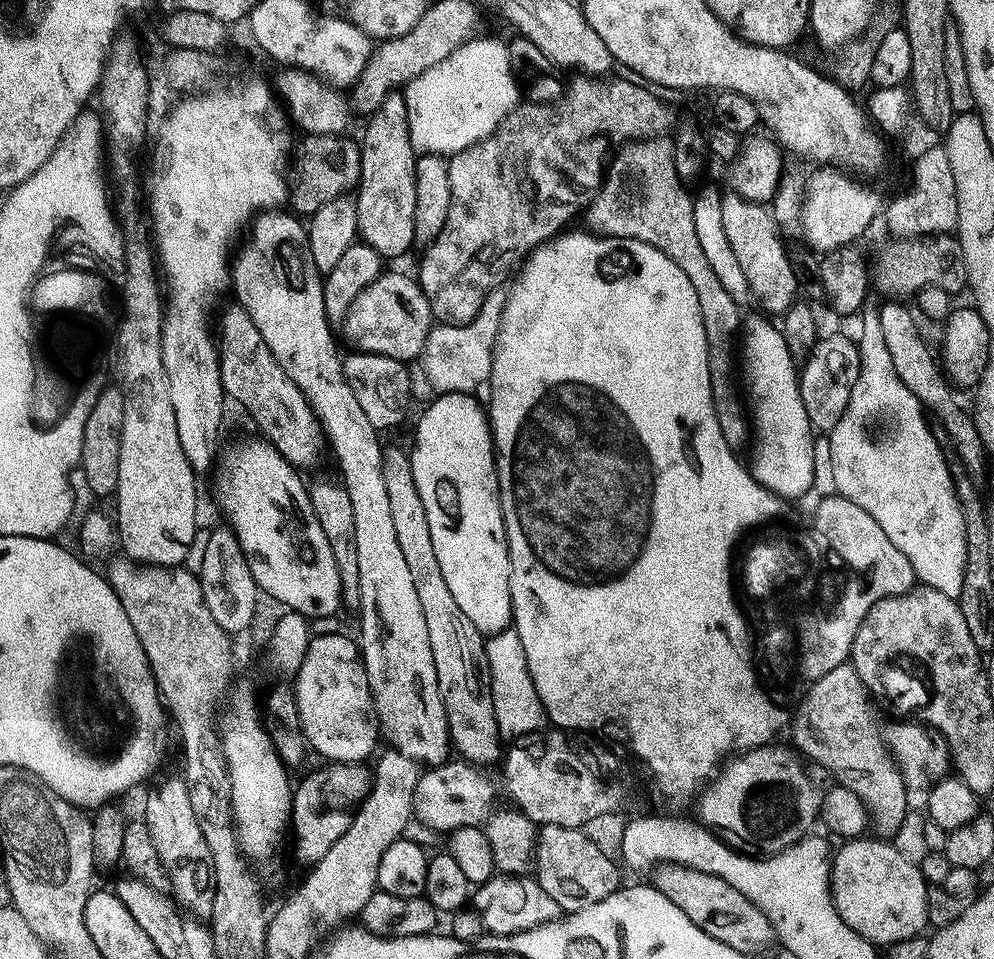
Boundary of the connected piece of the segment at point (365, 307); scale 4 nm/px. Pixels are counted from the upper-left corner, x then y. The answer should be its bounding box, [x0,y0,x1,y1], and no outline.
[342,270,434,362]

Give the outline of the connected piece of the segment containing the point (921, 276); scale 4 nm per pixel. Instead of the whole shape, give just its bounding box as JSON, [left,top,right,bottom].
[870,235,968,298]

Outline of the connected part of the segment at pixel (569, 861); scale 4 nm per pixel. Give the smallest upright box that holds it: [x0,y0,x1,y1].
[534,824,621,913]

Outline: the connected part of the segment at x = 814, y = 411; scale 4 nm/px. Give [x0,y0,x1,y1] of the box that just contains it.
[798,336,860,434]

